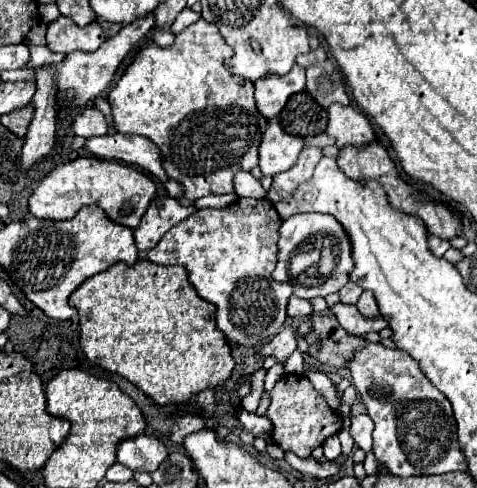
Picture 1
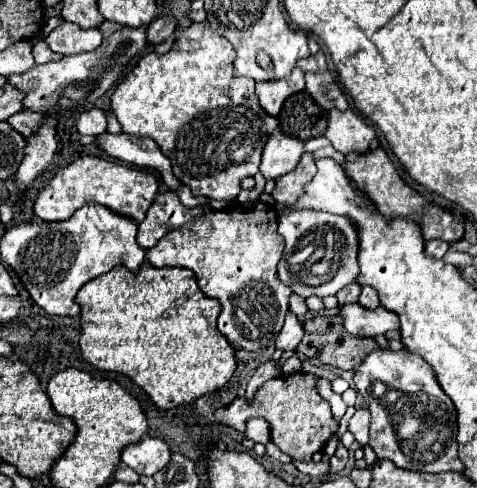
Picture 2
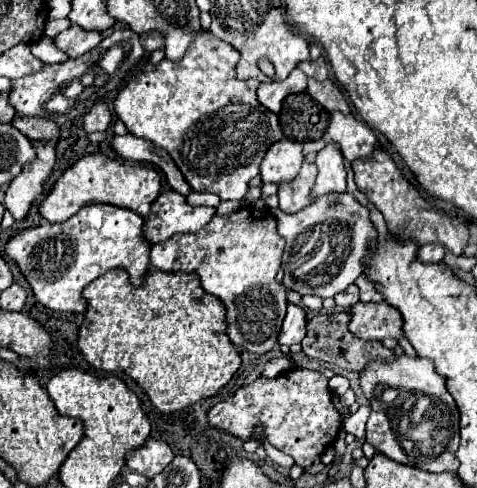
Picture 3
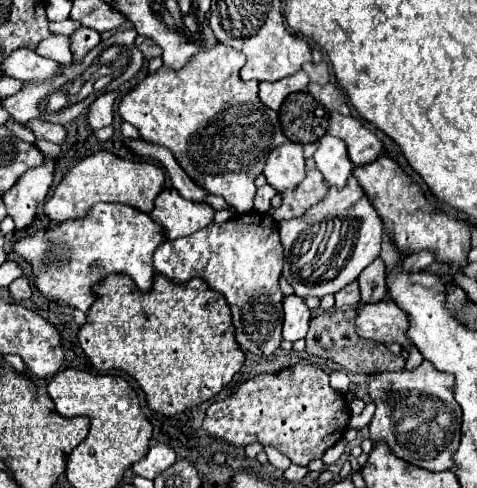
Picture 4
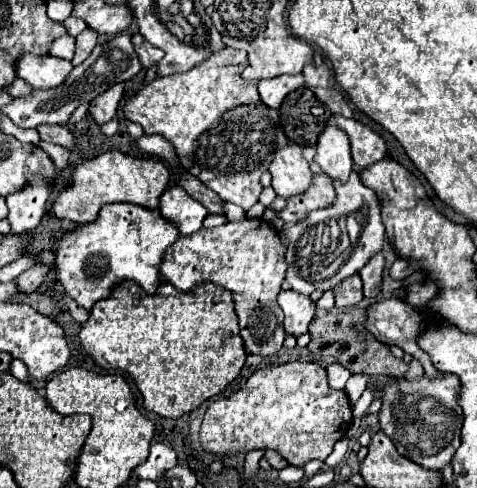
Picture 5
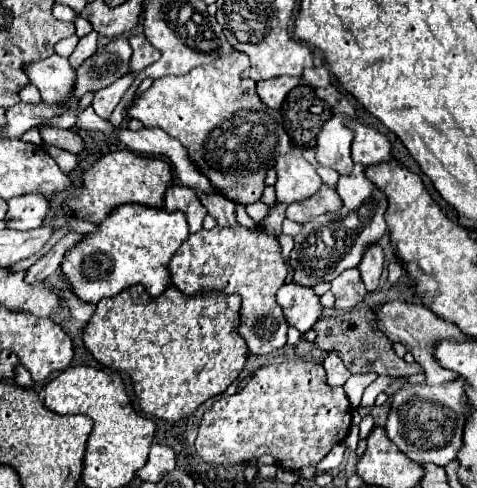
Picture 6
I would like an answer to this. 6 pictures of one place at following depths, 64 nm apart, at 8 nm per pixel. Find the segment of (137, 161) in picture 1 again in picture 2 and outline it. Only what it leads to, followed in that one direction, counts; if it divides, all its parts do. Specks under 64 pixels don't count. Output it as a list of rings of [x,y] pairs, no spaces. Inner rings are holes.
[[[102,134],[98,136],[98,146],[126,162],[126,164],[134,164],[138,168],[154,168],[156,172],[160,172],[162,180],[166,182],[166,186],[170,190],[178,190],[182,186],[180,180],[176,180],[174,172],[172,172],[172,166],[170,166],[170,160],[168,156],[162,154],[162,150],[148,138],[138,138],[138,136],[132,136],[132,134]]]

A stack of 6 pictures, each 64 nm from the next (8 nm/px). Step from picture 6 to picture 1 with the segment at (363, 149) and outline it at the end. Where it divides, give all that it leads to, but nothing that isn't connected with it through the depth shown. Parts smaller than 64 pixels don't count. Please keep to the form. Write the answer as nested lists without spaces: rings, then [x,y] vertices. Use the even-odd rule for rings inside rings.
[[[332,104],[328,108],[328,128],[326,128],[326,134],[336,140],[336,148],[344,148],[344,146],[366,146],[366,144],[374,142],[374,130],[372,130],[368,118],[360,110],[356,110],[354,106],[344,108],[344,106]]]

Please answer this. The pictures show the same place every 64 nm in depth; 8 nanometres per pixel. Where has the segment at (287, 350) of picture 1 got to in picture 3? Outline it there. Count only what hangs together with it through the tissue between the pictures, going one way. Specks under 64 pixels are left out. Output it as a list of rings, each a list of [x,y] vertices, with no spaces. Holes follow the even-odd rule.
[[[288,304],[288,312],[284,318],[278,342],[292,346],[296,342],[302,342],[304,336],[306,336],[306,312],[296,304]]]

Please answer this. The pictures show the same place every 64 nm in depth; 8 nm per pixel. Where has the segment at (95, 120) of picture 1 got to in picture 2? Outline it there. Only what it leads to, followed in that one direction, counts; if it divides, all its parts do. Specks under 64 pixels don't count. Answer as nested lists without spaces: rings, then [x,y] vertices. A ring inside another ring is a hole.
[[[92,108],[84,112],[78,120],[78,132],[80,134],[104,134],[106,132],[106,112],[100,108]]]

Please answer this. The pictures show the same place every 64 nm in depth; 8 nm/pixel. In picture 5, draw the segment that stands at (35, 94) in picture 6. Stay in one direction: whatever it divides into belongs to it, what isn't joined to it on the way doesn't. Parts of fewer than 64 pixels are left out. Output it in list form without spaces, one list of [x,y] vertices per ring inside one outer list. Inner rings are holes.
[[[16,80],[16,84],[12,84],[12,88],[8,88],[8,92],[14,96],[14,98],[24,98],[24,96],[30,96],[32,92],[34,92],[34,88],[28,84],[28,82],[24,82],[24,80]]]

